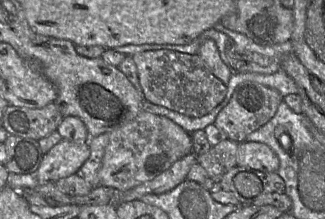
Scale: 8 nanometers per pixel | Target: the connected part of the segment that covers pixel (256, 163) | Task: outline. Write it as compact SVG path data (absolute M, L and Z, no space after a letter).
M245 141L239 144L237 166L250 167L259 171L276 172L279 158L266 144Z

